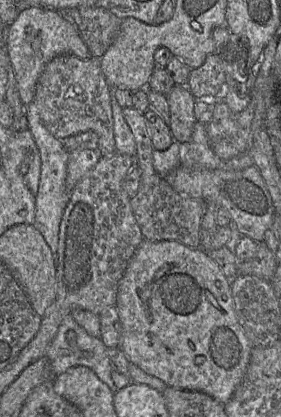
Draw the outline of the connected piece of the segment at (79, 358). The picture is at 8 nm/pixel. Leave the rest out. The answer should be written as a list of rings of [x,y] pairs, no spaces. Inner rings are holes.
[[[69,314],[62,320],[45,357],[54,376],[70,367],[86,366],[115,393],[117,388],[111,376],[113,369],[108,349],[100,337],[90,336]],[[70,330],[76,334],[76,347],[71,347],[67,341],[66,334]]]

